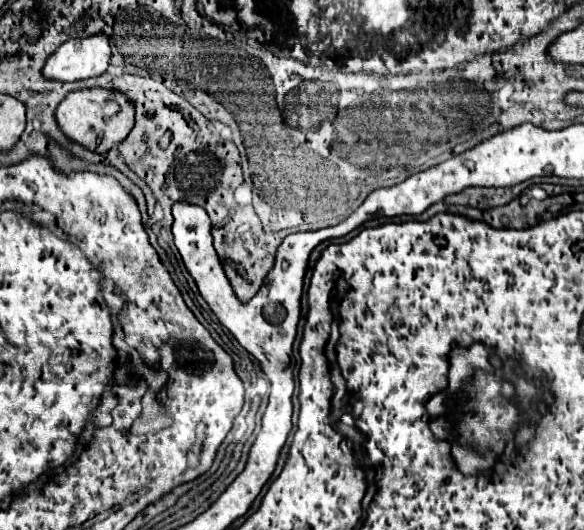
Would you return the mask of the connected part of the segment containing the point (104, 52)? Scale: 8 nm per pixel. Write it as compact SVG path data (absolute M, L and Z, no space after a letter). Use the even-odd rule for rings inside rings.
M104 32L66 40L44 66L44 76L60 82L94 78L106 72L110 62L110 38Z

